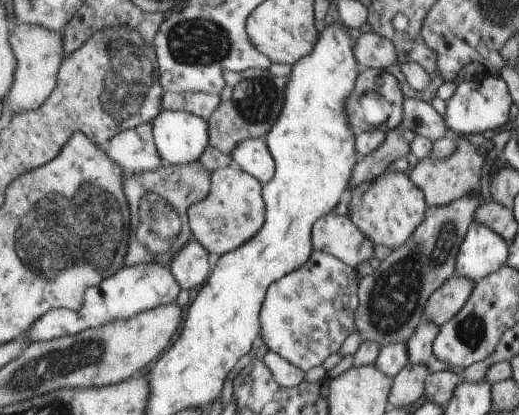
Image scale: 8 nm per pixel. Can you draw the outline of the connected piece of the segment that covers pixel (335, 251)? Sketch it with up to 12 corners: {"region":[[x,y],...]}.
{"region":[[327,213],[311,229],[314,250],[354,268],[373,243],[347,216]]}

